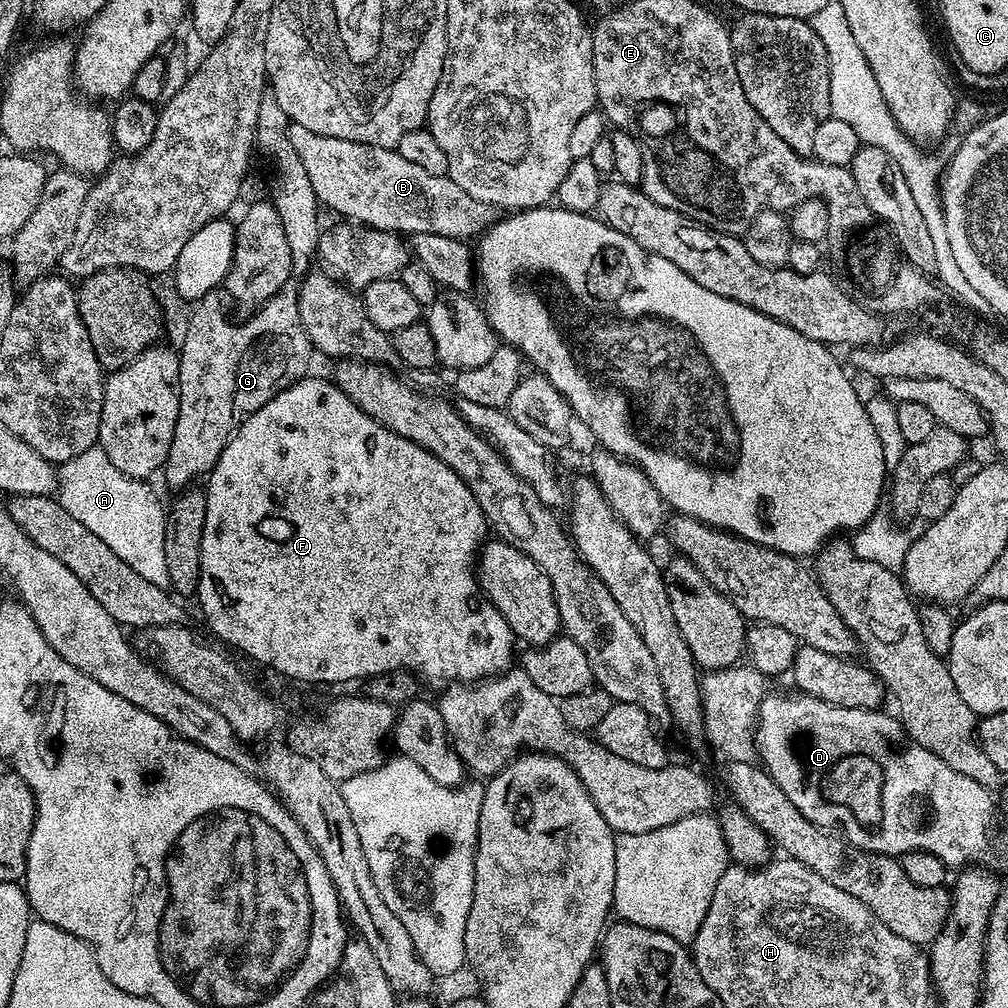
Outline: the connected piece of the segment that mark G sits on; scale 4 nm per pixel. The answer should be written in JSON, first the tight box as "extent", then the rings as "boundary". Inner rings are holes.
{"extent":[162,85,324,490],"boundary":[[[265,85],[258,108],[256,145],[259,151],[272,157],[277,170],[272,203],[282,218],[287,246],[290,247],[290,278],[274,298],[261,304],[249,315],[252,317],[241,324],[235,324],[228,317],[234,301],[222,286],[202,294],[202,298],[191,305],[192,317],[188,320],[184,341],[178,345],[180,401],[177,424],[168,459],[162,469],[165,482],[175,490],[195,485],[199,476],[200,479],[207,477],[228,439],[240,427],[240,421],[257,412],[277,392],[304,379],[311,369],[308,367],[312,364],[314,349],[298,314],[298,298],[301,283],[311,271],[319,251],[320,234],[324,228],[318,216],[319,200],[301,158],[290,143],[289,123],[274,88]]]}

